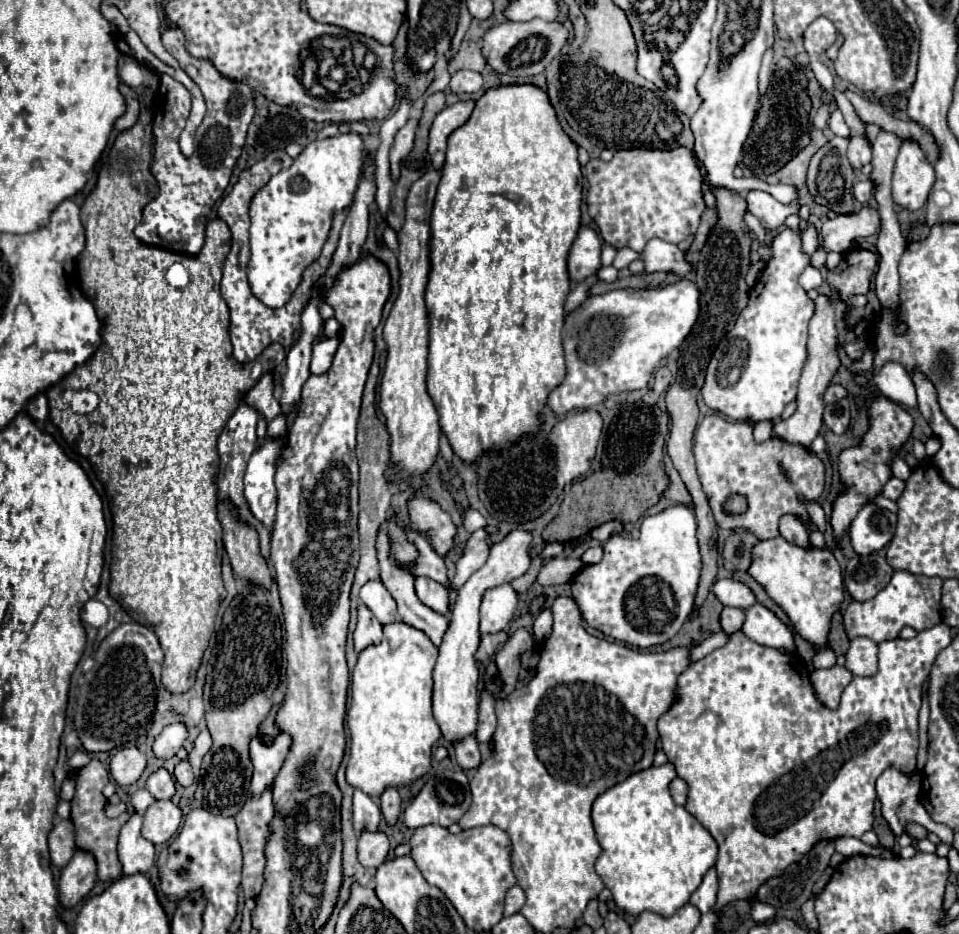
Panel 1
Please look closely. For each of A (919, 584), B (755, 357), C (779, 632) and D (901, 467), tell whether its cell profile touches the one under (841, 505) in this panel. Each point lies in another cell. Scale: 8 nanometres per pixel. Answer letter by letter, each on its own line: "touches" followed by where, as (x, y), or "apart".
A: apart
B: apart
C: apart
D: touches (890, 461)

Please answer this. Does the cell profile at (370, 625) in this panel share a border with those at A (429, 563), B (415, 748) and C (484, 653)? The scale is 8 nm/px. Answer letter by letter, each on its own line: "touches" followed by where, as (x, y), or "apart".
A: apart
B: touches (374, 645)
C: apart

